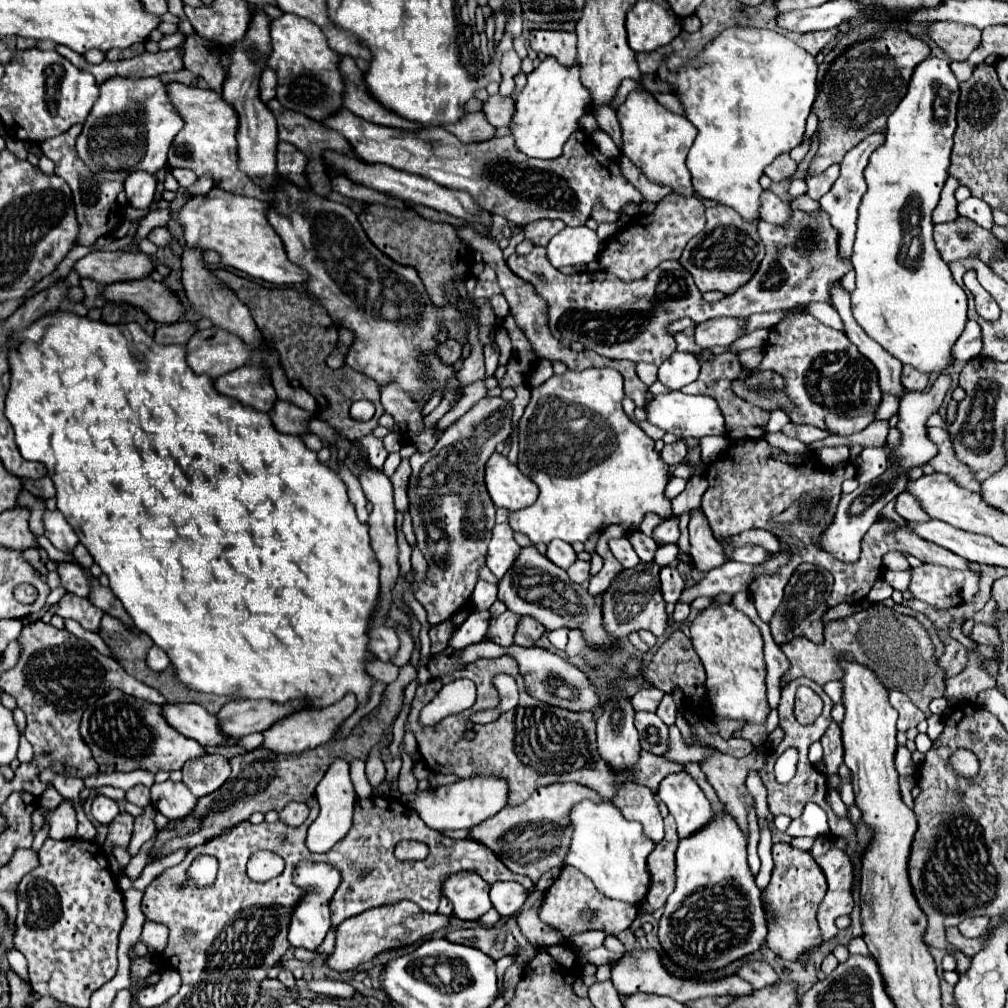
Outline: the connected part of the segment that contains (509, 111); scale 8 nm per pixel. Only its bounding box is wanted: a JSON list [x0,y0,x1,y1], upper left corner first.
[483,94,515,128]

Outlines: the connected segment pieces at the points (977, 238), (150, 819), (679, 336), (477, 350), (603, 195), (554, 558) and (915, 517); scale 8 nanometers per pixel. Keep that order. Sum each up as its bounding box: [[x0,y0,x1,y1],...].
[[933,216,1005,264],[129,804,155,854],[675,328,699,354],[457,344,485,386],[321,110,643,226],[547,540,577,570],[895,494,929,522]]

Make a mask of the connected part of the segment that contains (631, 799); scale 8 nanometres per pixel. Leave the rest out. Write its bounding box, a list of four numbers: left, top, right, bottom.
[609,780,663,844]

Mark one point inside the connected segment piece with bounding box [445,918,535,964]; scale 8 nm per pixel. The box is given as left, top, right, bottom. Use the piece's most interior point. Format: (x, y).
(496, 942)

